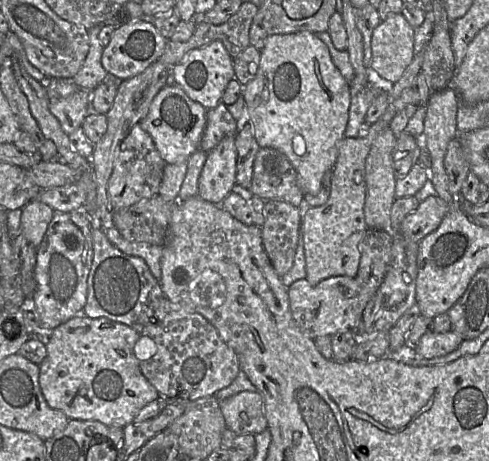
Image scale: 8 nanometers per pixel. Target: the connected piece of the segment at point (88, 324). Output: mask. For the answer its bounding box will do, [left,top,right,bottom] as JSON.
[39,314,160,428]

